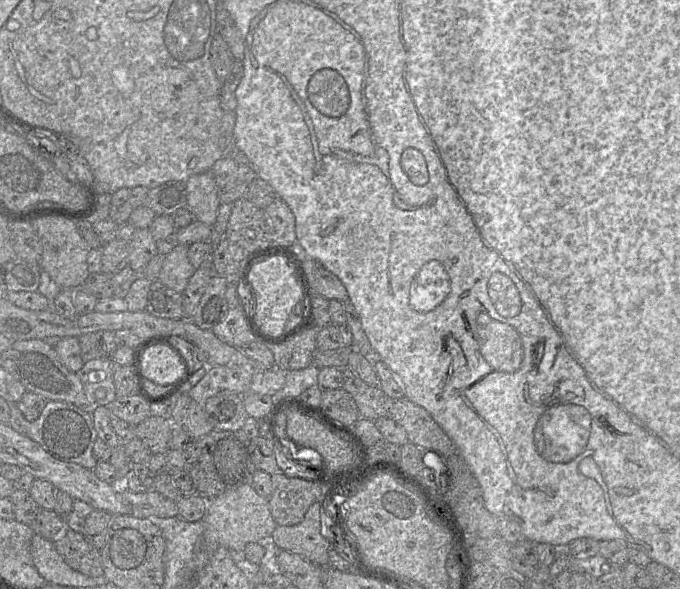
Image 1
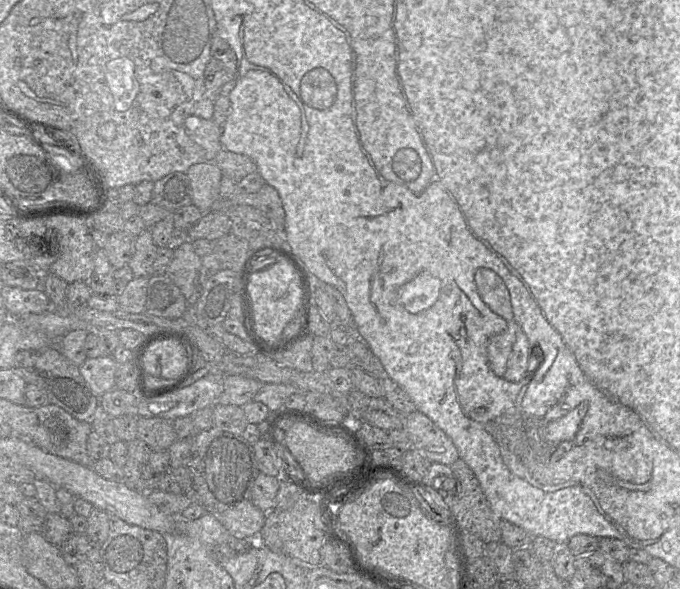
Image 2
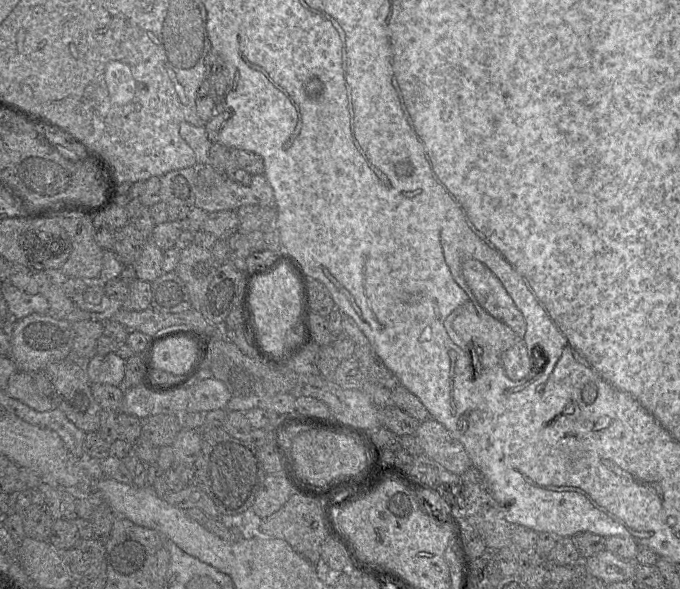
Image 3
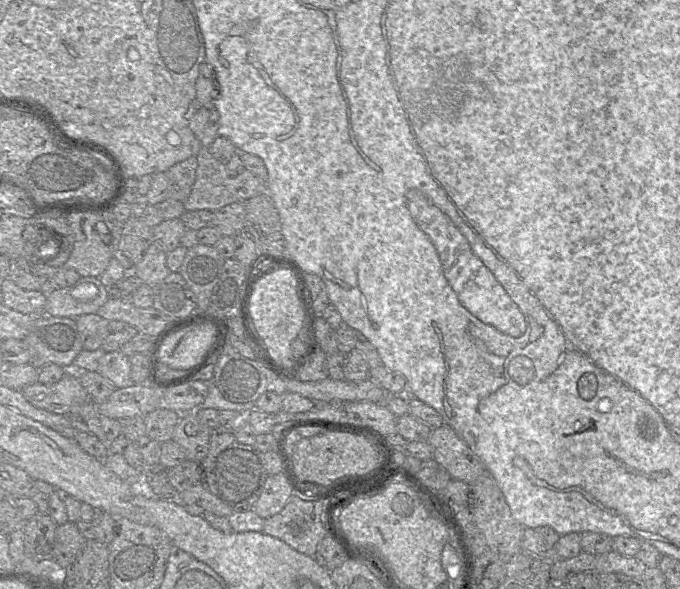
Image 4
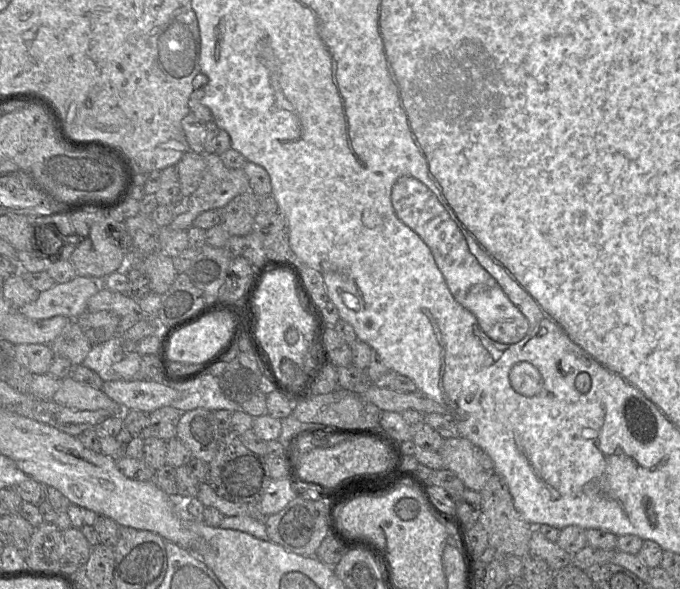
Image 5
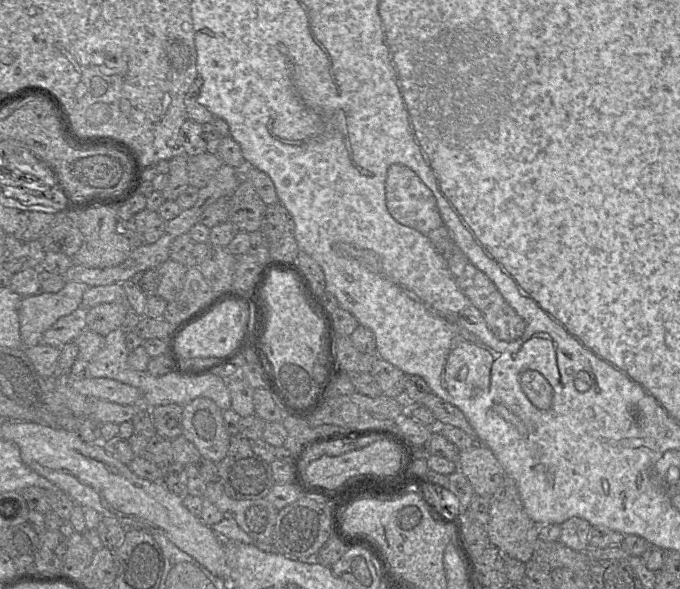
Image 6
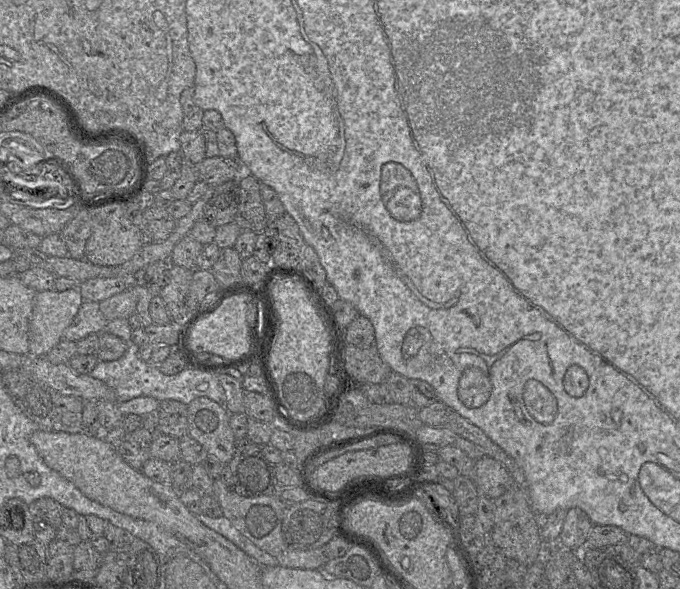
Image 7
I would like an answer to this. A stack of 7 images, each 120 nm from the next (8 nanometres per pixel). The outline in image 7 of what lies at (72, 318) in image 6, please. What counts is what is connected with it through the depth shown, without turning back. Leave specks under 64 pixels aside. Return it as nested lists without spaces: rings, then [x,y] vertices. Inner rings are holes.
[[[84,300],[73,321],[63,332],[63,339],[77,342],[90,334],[100,334],[106,330],[107,323],[99,302]]]

